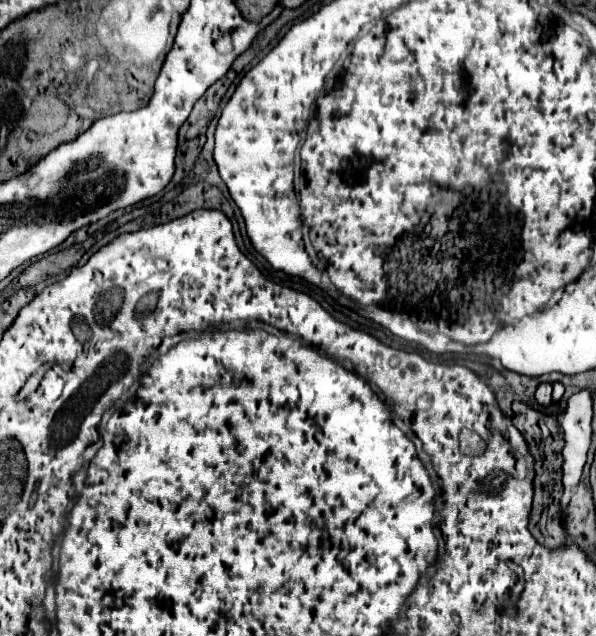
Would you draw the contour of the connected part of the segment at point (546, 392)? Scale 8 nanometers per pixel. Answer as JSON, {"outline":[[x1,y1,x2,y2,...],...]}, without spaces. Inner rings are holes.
{"outline":[[548,382,538,384,538,388,536,388,536,400,538,400,538,404,548,406,552,402,552,384,548,384]]}

